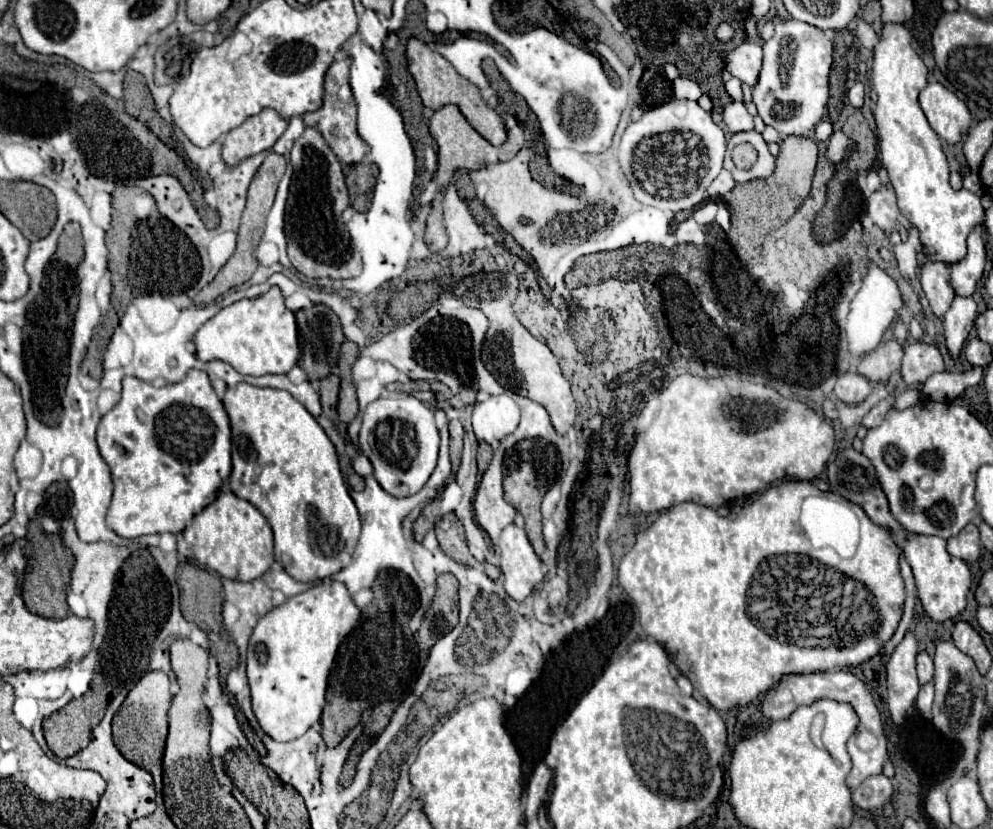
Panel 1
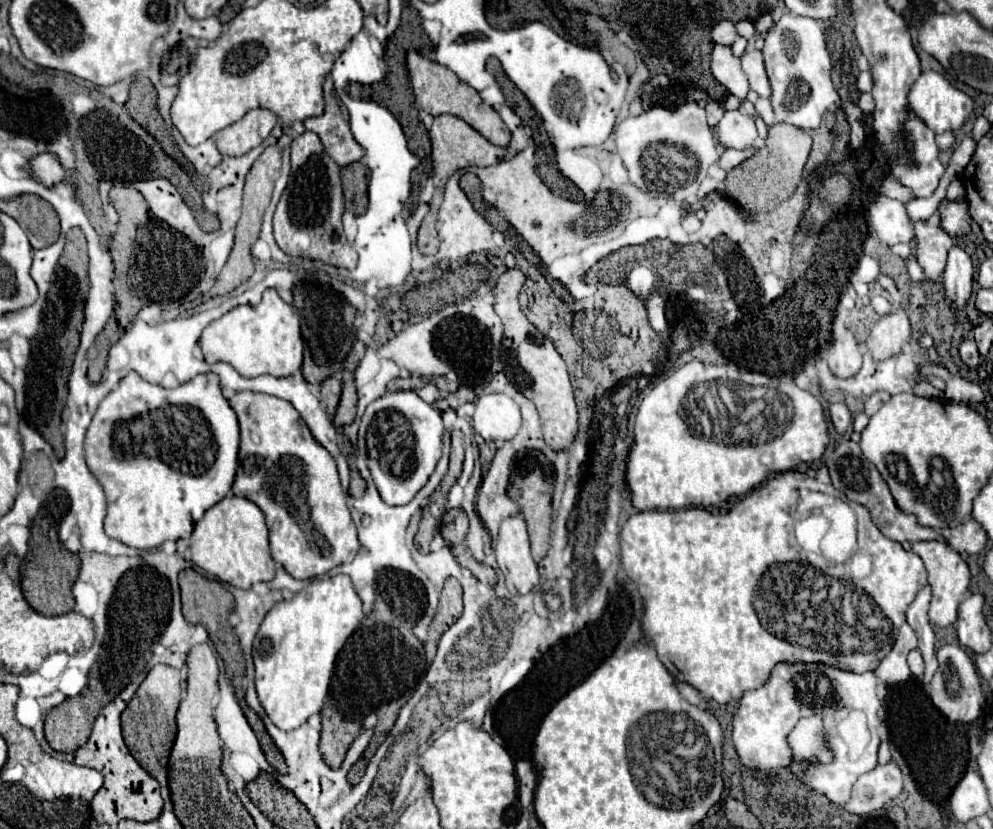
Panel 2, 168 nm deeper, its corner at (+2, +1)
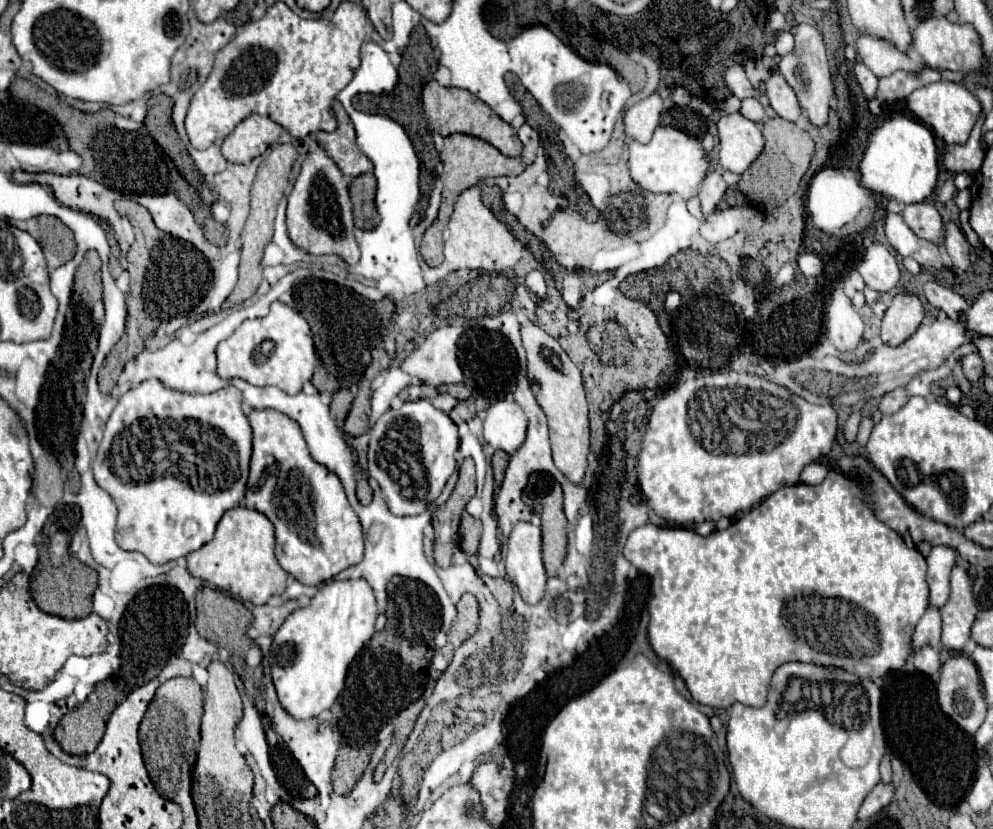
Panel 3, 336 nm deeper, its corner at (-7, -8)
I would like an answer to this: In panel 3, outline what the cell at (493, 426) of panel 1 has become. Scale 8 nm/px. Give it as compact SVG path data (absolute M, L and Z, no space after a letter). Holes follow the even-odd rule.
M513 394L495 400L484 419L484 441L494 449L514 453L526 439L526 415Z

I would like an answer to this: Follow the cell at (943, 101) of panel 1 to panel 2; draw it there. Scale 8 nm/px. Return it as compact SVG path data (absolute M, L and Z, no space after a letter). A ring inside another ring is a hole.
M921 72L919 80L915 82L915 86L909 92L909 104L915 110L915 114L935 132L935 134L943 134L943 132L957 132L973 114L973 100L963 94L961 90L957 90L955 86L951 86L939 72Z

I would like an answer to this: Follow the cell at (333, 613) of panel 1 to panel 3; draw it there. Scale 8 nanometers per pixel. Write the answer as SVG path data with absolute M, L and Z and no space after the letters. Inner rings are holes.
M349 567L331 580L318 585L318 593L312 597L310 605L296 609L284 621L280 631L274 635L274 643L270 651L270 667L272 667L272 679L276 685L278 699L294 719L310 719L312 715L320 715L324 709L332 707L332 703L344 689L348 665L364 647L364 643L370 641L370 637L374 635L376 615L385 612L386 608L376 607L372 587L364 579L352 579Z

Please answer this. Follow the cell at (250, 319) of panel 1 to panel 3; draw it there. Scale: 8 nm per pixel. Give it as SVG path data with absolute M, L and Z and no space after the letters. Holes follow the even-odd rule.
M274 301L270 313L262 319L244 321L228 339L218 345L218 375L222 379L244 379L252 385L276 385L288 395L302 391L302 385L312 379L318 363L312 331L306 319L292 307Z

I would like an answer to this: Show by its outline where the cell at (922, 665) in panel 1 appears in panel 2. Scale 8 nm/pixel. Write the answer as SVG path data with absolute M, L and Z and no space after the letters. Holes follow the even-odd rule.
M911 650L911 654L909 654L909 668L911 668L911 674L913 674L917 680L923 676L925 664L923 664L923 658L921 658L919 650Z

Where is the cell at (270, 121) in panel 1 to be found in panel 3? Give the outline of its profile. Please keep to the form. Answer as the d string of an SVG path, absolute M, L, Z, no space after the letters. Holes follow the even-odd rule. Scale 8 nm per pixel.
M250 115L236 125L236 129L224 139L222 155L230 163L250 163L262 155L272 143L278 141L282 127L270 117Z

